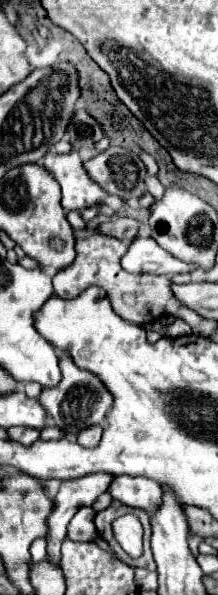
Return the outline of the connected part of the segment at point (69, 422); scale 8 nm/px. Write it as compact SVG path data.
M64 352L60 354L60 370L62 370L60 384L56 388L44 388L38 400L44 406L46 414L64 434L78 436L80 430L104 422L104 416L112 406L112 396L108 396L108 390L104 388L104 384L100 384L100 380L96 380L96 376L76 368L76 364L72 364L72 360L64 356Z

